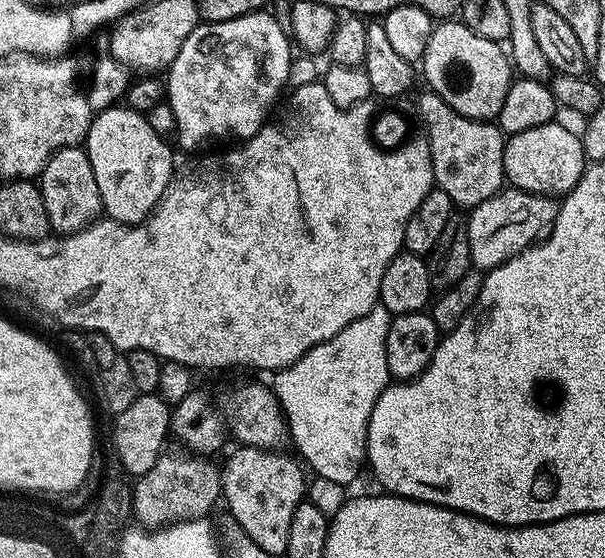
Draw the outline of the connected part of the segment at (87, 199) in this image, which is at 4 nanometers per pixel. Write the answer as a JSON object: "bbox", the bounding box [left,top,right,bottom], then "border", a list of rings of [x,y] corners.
{"bbox":[37,146,104,236],"border":[[[82,146],[66,147],[53,155],[37,182],[51,231],[56,236],[76,235],[104,214],[101,193],[97,193],[97,177],[93,177],[93,165],[89,165],[89,157]]]}

